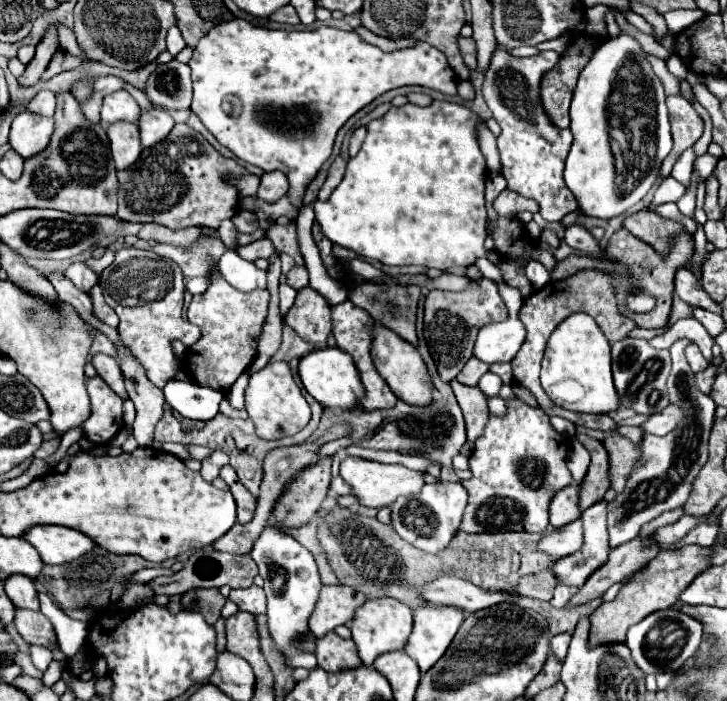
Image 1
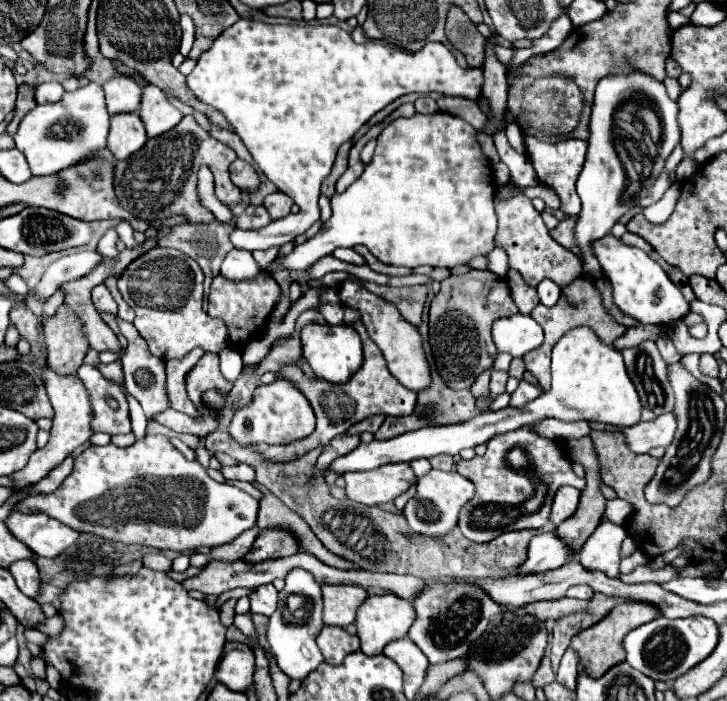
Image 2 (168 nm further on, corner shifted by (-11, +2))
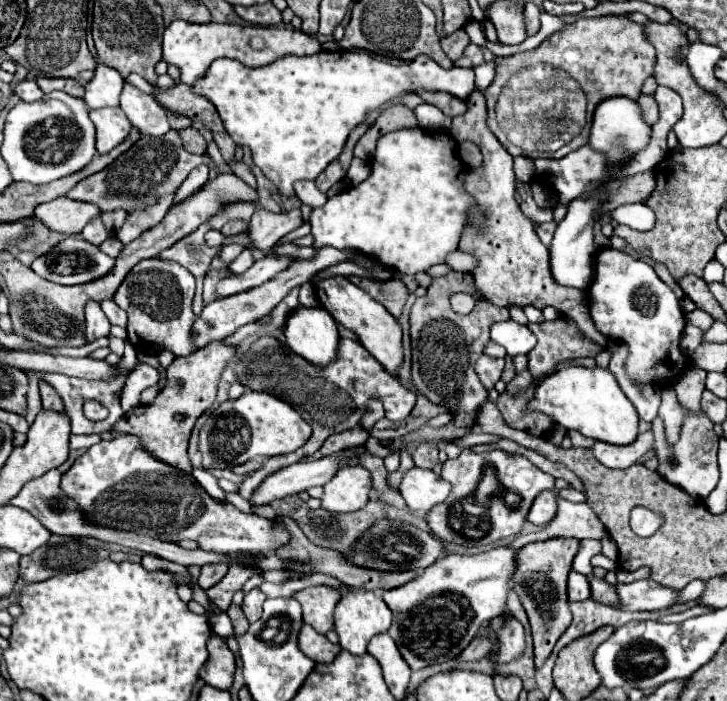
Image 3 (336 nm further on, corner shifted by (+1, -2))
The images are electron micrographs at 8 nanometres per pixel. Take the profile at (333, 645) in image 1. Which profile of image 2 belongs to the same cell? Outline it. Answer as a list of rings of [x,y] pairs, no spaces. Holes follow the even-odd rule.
[[[324,627],[316,639],[324,661],[330,665],[340,665],[346,655],[360,651],[358,635],[348,635],[342,627]]]

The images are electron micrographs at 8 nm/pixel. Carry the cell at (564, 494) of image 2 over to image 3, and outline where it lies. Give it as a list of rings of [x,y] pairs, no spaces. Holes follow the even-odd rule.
[[[544,491],[534,499],[526,519],[534,525],[548,525],[554,515],[556,515],[556,497],[552,491]]]

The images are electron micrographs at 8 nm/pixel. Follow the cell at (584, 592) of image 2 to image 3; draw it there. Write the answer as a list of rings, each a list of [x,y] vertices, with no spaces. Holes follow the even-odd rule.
[[[570,571],[570,577],[568,577],[568,599],[570,601],[584,601],[588,597],[590,597],[588,577],[584,577],[582,573]]]

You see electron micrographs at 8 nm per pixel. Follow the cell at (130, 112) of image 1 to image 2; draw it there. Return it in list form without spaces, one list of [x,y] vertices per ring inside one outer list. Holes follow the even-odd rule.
[[[112,77],[104,85],[106,93],[106,105],[110,115],[116,113],[136,113],[140,99],[142,99],[142,87],[138,87],[132,79],[128,77]]]

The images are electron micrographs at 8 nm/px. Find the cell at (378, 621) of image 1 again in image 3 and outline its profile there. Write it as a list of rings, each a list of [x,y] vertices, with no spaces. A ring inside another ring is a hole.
[[[346,589],[340,593],[340,601],[334,609],[334,631],[338,633],[340,647],[350,651],[352,655],[364,655],[368,641],[378,635],[386,633],[390,623],[392,623],[392,611],[384,603],[384,599],[374,593],[374,591],[356,591],[356,589]]]

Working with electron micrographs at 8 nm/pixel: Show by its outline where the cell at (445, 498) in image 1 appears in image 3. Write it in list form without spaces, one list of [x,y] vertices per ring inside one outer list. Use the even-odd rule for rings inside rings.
[[[412,467],[404,473],[398,487],[412,513],[428,513],[450,495],[450,485],[430,469]]]

